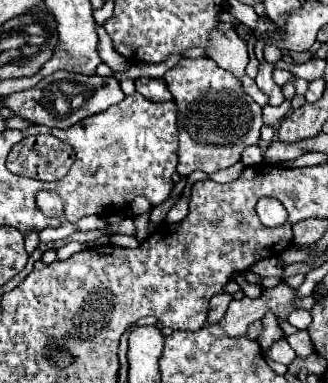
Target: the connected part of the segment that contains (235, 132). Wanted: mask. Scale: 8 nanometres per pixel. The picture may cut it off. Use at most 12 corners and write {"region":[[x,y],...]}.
{"region":[[213,59],[163,79],[177,103],[181,177],[259,141],[261,107]]}

